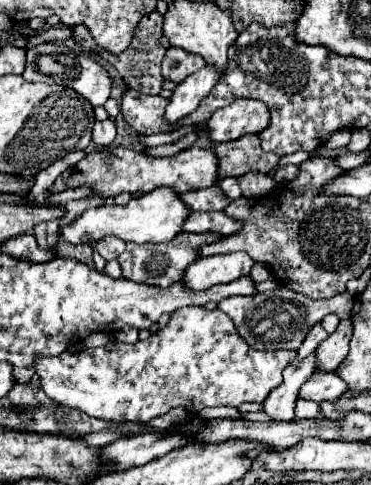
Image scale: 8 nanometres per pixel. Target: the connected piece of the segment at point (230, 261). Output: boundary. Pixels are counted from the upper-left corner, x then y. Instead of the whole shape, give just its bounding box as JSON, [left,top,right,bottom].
[184,251,254,291]

